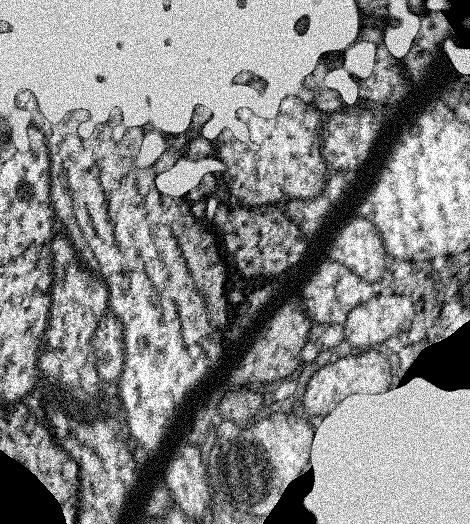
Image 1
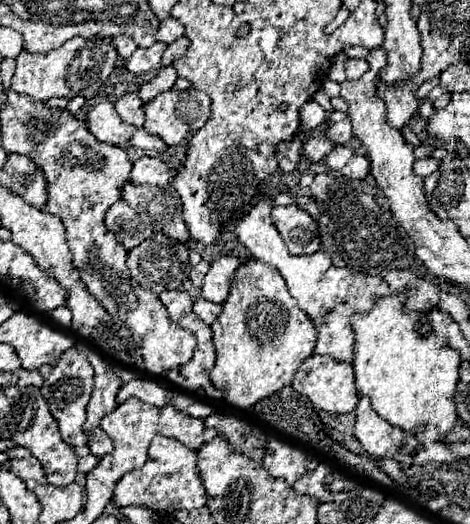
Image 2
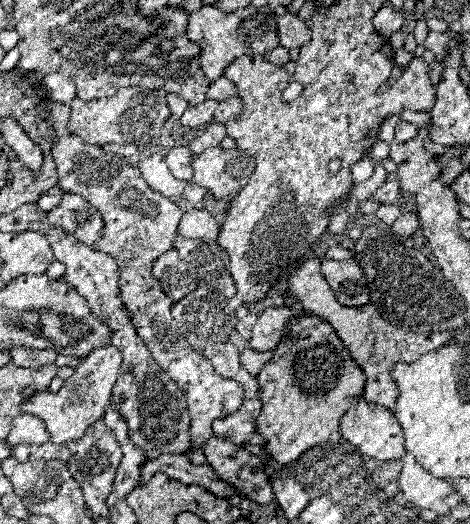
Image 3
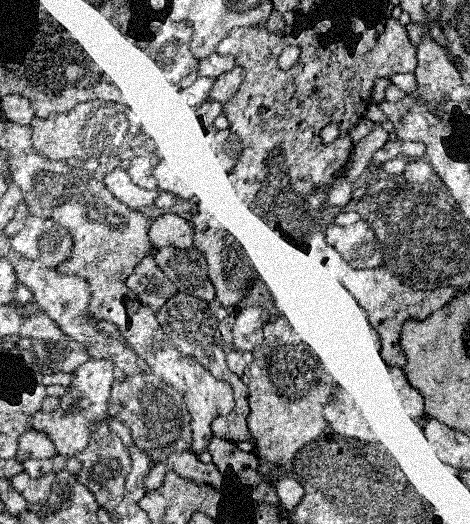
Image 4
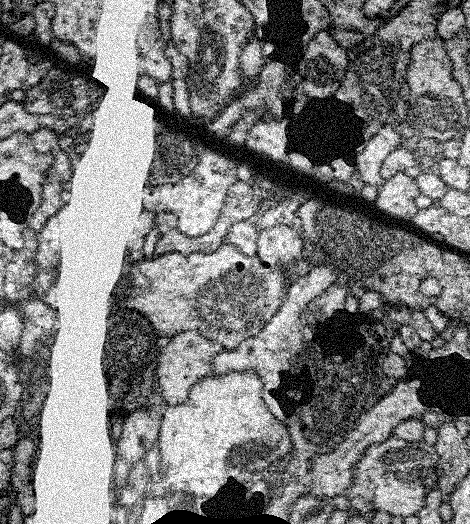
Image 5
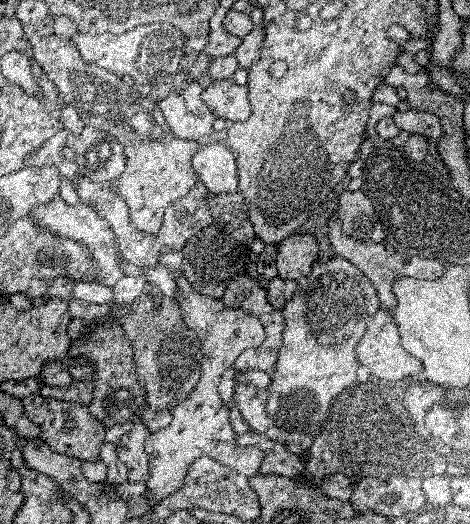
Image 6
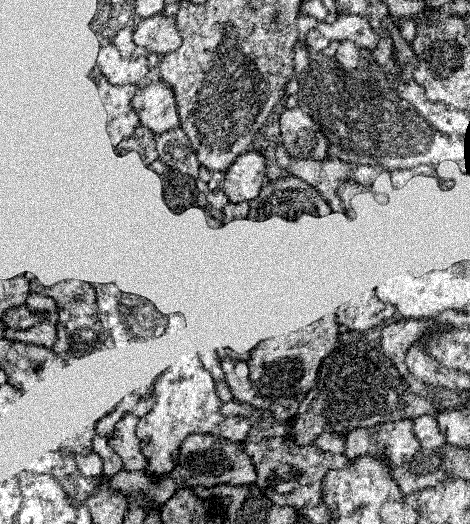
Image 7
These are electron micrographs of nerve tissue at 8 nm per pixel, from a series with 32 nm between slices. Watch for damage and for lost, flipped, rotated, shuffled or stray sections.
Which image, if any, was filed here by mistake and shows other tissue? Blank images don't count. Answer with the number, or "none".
1

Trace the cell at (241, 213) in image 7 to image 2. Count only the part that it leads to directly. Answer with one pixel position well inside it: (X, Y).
(208, 312)

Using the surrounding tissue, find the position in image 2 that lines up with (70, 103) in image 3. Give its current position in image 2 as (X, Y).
(16, 57)

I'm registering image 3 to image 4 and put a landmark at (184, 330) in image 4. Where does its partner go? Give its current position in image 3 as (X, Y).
(196, 328)

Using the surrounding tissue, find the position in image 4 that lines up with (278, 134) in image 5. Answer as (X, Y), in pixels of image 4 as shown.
(99, 286)

